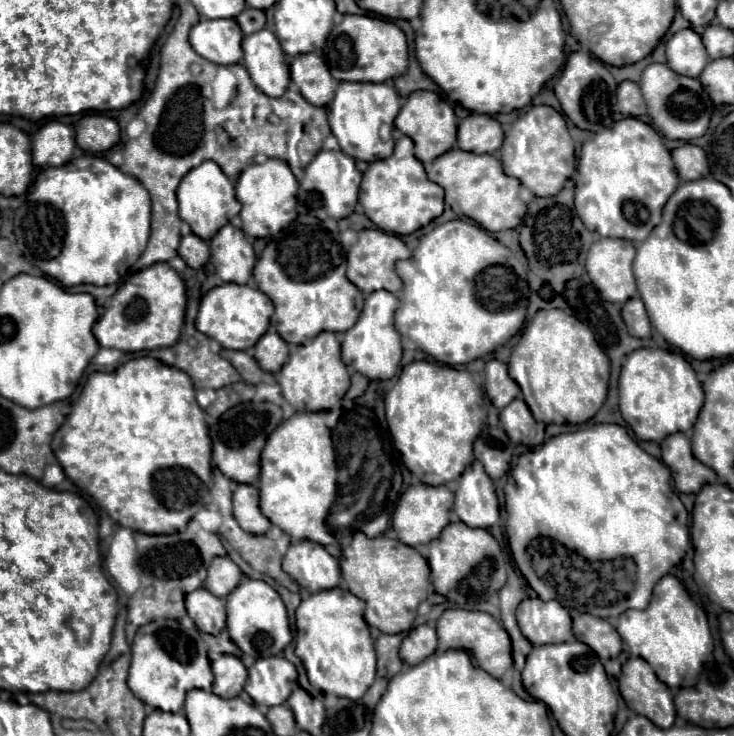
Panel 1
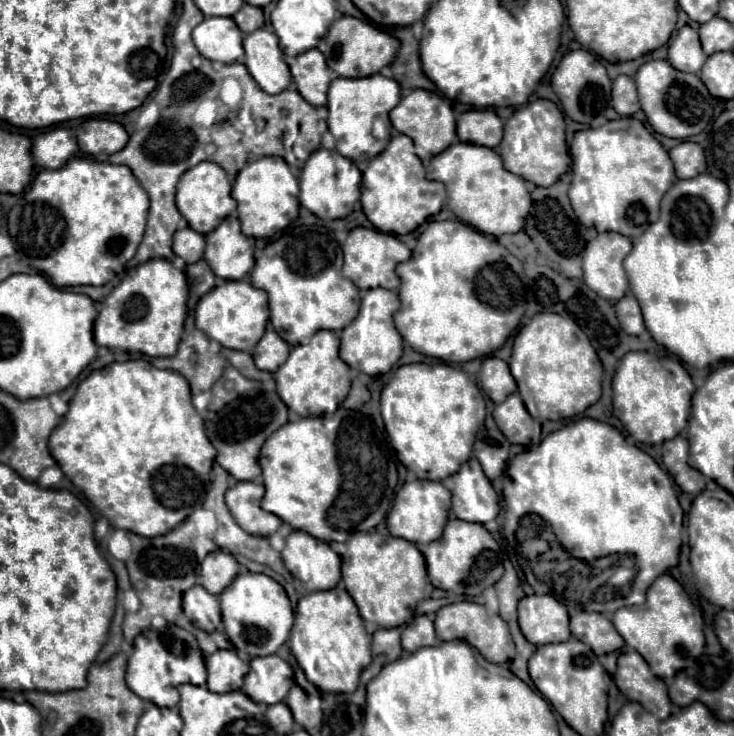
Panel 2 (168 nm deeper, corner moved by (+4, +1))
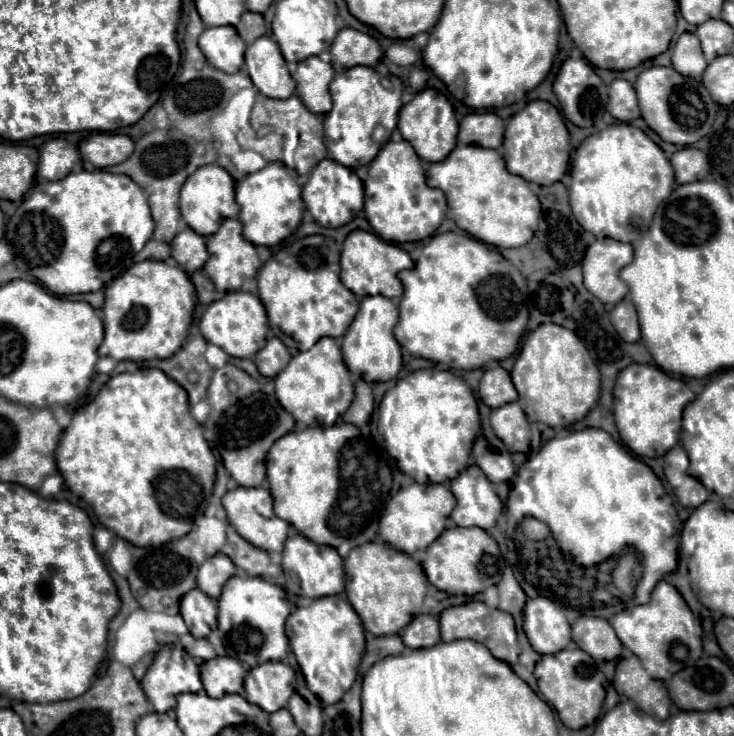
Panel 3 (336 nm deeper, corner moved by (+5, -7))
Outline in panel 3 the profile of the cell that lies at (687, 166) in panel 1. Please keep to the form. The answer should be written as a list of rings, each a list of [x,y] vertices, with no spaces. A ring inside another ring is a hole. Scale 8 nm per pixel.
[[[684,147],[684,149],[676,151],[670,157],[670,163],[674,167],[678,183],[702,181],[708,177],[708,171],[710,171],[706,153],[700,149],[694,149],[694,147]]]

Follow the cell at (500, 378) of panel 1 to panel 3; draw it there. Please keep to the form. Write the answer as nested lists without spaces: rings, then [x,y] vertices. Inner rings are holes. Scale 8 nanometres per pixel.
[[[490,365],[484,369],[484,377],[480,381],[478,395],[488,407],[500,407],[500,405],[506,405],[508,401],[518,399],[510,373],[502,369],[500,365]]]

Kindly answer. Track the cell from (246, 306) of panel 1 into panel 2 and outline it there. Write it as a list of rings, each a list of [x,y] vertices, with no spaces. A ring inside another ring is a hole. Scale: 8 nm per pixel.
[[[225,281],[223,285],[213,287],[199,299],[195,307],[197,329],[201,329],[209,339],[219,341],[223,347],[241,349],[247,353],[251,353],[257,341],[263,337],[267,321],[269,321],[269,307],[265,291],[255,289],[251,283],[245,281]]]

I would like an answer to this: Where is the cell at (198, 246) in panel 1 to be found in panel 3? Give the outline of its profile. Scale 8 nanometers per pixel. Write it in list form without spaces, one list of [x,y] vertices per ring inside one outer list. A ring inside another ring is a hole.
[[[186,227],[172,239],[172,257],[176,263],[188,273],[200,271],[208,261],[208,251],[204,245],[204,237]]]

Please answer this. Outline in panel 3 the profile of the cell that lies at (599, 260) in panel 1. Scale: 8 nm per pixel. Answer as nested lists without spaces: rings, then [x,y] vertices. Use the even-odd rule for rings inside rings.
[[[614,239],[594,241],[584,257],[584,285],[586,289],[606,305],[616,305],[628,293],[628,285],[620,279],[620,269],[634,257],[630,243]]]

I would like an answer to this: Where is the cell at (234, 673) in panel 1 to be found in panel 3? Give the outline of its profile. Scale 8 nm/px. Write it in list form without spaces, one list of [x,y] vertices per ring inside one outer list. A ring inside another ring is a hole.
[[[214,657],[200,665],[204,691],[210,697],[224,697],[228,693],[244,693],[244,667],[234,657]]]

